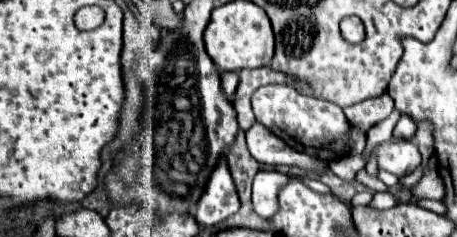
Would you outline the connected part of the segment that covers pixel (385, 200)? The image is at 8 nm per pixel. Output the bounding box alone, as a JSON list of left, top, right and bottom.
[368,193,396,211]

